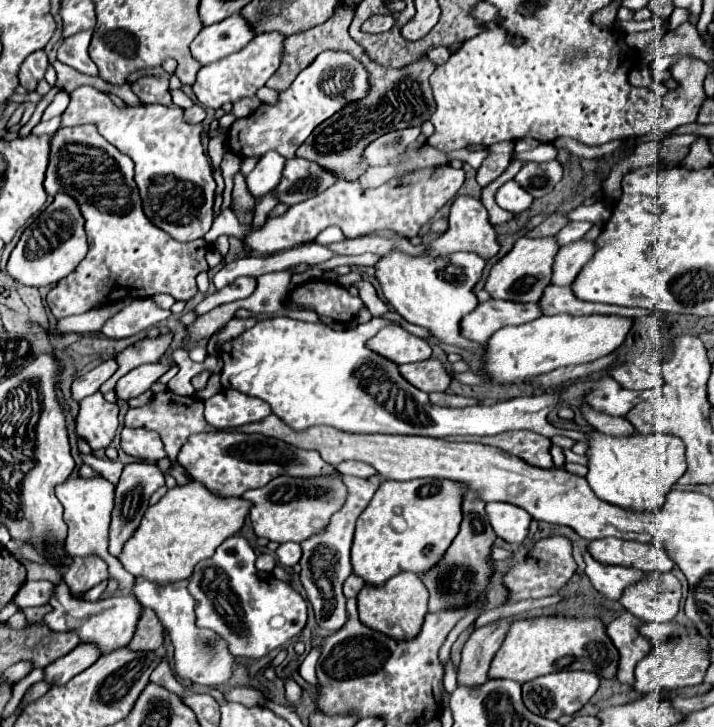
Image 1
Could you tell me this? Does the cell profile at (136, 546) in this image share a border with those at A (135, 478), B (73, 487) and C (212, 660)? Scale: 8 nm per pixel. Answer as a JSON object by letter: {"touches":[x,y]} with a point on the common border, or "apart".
{"A":{"touches":[134,531]},"B":{"touches":[124,567]},"C":{"touches":[160,585]}}

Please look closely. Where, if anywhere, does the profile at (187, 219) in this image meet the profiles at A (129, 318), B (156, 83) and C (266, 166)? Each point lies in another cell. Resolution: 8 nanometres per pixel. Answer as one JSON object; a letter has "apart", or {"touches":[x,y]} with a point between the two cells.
{"A":"apart","B":{"touches":[158,103]},"C":"apart"}

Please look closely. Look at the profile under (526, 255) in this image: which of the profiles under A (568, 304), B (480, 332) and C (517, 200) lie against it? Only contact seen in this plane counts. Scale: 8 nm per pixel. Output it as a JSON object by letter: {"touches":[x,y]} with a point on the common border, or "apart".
{"A":{"touches":[542,292]},"B":{"touches":[514,301]},"C":"apart"}

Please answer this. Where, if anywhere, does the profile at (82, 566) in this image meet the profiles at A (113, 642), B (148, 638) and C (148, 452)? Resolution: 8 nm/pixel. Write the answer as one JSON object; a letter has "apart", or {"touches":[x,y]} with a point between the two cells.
{"A":{"touches":[70,593]},"B":"apart","C":"apart"}

